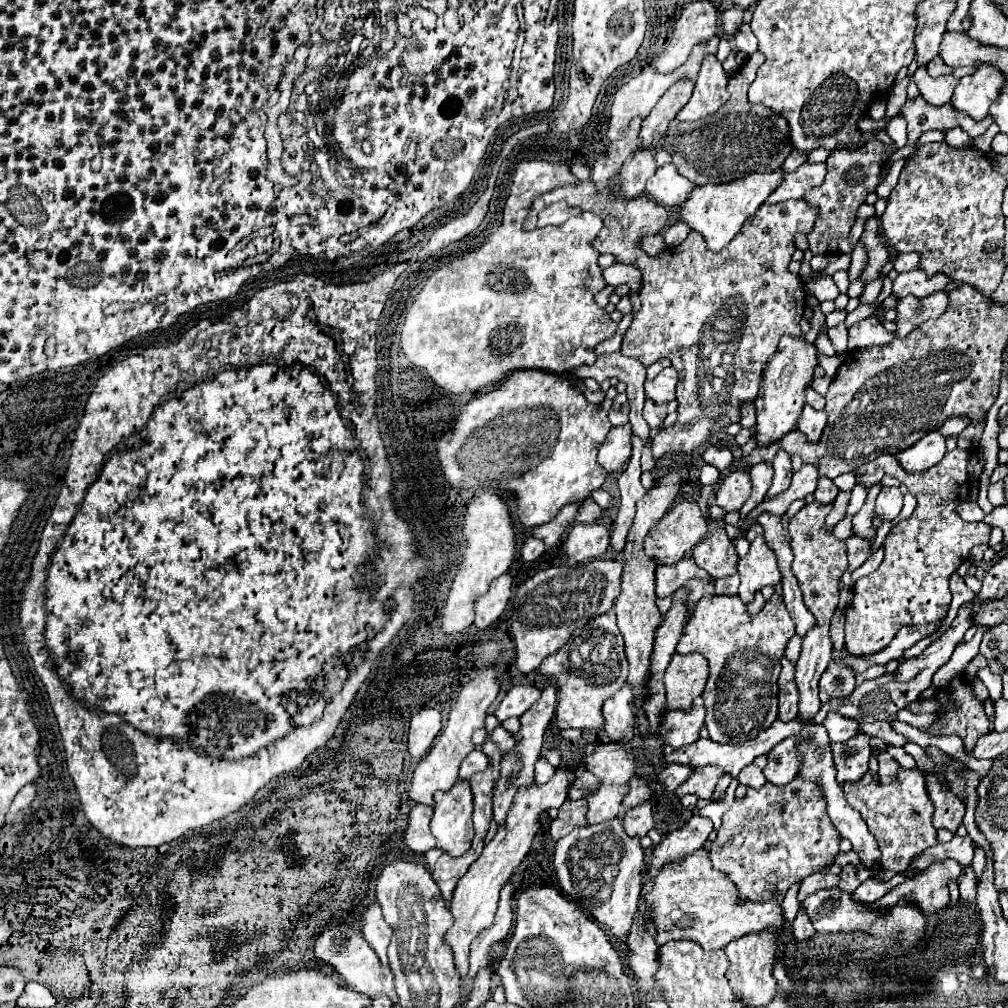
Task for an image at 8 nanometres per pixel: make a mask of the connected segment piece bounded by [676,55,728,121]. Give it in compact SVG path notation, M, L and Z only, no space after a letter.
M706 55L690 101L676 115L678 121L698 121L716 113L728 101L728 75L716 55Z

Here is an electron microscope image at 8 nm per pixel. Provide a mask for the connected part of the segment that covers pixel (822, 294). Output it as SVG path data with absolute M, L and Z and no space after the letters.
M820 277L820 279L812 279L806 283L806 291L816 297L820 303L826 299L836 299L840 295L838 287L834 285L832 277Z

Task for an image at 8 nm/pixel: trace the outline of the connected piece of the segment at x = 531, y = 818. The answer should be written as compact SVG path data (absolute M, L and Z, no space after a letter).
M562 761L562 765L556 767L554 777L546 785L530 785L528 789L520 789L520 793L516 793L516 797L514 797L512 809L508 811L508 817L506 817L504 825L498 825L498 831L496 831L494 839L484 845L484 851L478 857L478 861L458 881L458 887L456 887L452 903L450 903L450 911L452 911L456 921L448 929L444 939L446 939L446 943L452 945L456 971L462 975L466 991L472 989L472 981L468 977L468 955L470 955L472 939L482 929L492 925L494 913L496 913L496 907L498 907L500 889L518 871L520 863L528 855L532 839L542 829L542 815L546 815L550 809L558 809L566 801L568 787L574 783L574 779L576 779L576 775L574 775L574 771L570 771L570 765L566 761Z

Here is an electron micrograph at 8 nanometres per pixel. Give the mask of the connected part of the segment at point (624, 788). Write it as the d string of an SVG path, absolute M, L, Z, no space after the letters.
M616 741L602 743L602 745L596 745L594 753L590 753L586 757L586 767L590 773L594 773L600 779L600 787L594 793L586 795L588 825L596 825L596 823L618 817L620 815L620 803L628 793L628 781L636 775L636 753L632 751L630 745L622 745Z

